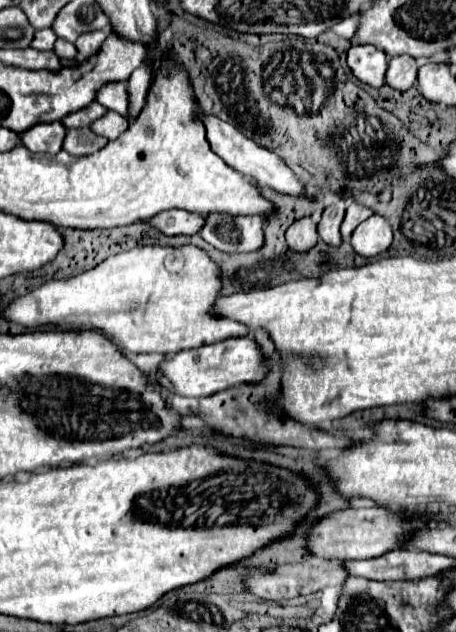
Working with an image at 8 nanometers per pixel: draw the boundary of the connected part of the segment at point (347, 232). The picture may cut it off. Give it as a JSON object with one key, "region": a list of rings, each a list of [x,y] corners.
{"region":[[[357,202],[349,204],[347,214],[345,214],[345,220],[343,220],[343,226],[341,226],[341,236],[343,236],[343,240],[349,240],[351,234],[353,234],[353,230],[355,230],[363,220],[367,220],[371,214],[373,214],[373,212],[371,212],[369,208],[365,208],[365,206],[357,204]]]}

